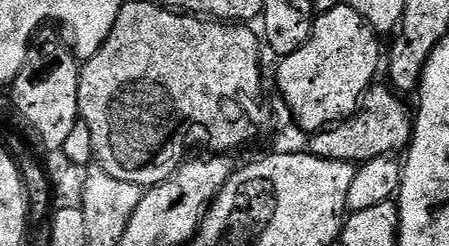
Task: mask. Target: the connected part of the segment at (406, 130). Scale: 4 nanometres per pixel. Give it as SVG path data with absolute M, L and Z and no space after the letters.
M373 85L367 87L360 98L360 105L353 115L348 116L340 123L317 131L306 147L307 154L317 155L330 161L355 163L357 165L370 161L374 157L392 155L396 151L403 152L412 142L413 112L403 103L403 98L391 86Z

